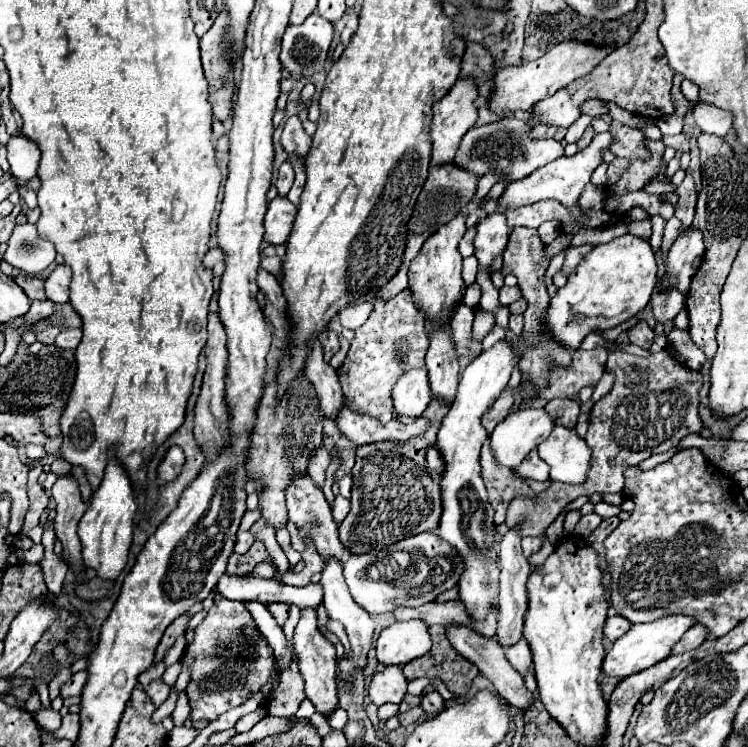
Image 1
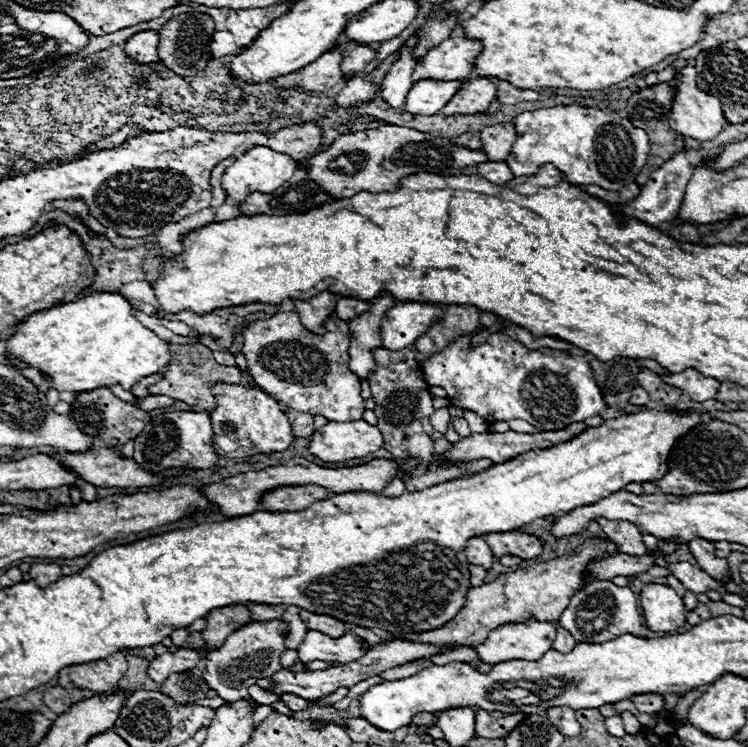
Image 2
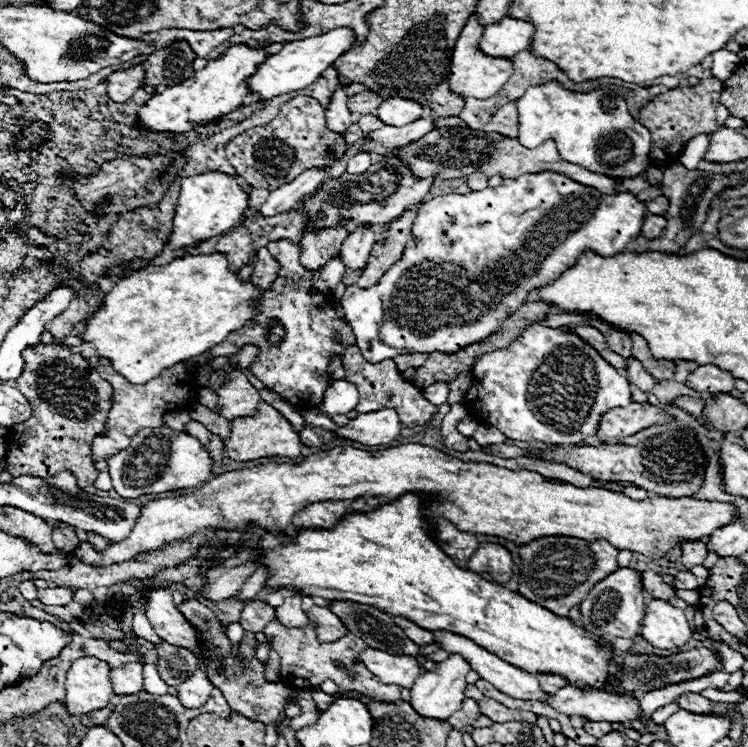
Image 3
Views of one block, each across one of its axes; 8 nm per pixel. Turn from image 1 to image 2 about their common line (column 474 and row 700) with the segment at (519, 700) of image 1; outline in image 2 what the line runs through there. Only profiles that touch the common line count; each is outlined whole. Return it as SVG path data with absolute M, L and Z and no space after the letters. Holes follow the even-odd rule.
M638 694L632 698L632 702L640 712L646 712L646 714L660 712L664 708L664 698L660 694Z

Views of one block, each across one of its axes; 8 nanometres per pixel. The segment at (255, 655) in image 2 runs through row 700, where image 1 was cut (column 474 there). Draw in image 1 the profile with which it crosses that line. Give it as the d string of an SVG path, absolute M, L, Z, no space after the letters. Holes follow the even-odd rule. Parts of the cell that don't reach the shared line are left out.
M472 228L472 230L468 230L468 232L464 234L464 238L462 238L460 246L458 246L458 250L460 250L462 258L468 258L468 256L472 256L472 254L474 254L474 246L472 246L474 234L476 234L476 228Z

